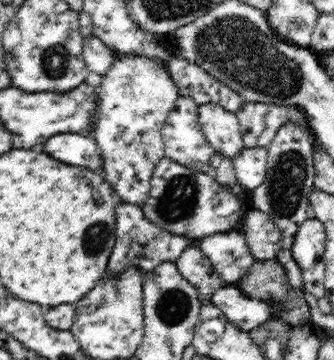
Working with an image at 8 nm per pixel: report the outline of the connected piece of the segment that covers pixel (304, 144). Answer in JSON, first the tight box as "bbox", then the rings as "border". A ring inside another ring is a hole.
{"bbox":[251,120,315,288],"border":[[[289,120],[281,125],[268,150],[268,170],[265,181],[251,190],[251,202],[255,209],[267,213],[282,234],[282,249],[277,255],[277,262],[287,272],[287,281],[291,288],[303,288],[302,272],[292,257],[292,245],[301,226],[307,217],[310,205],[310,193],[314,190],[315,168],[312,160],[312,145],[309,140],[309,129],[299,122]]]}

